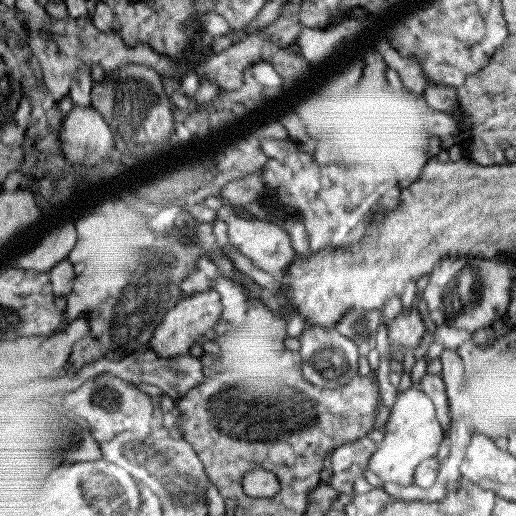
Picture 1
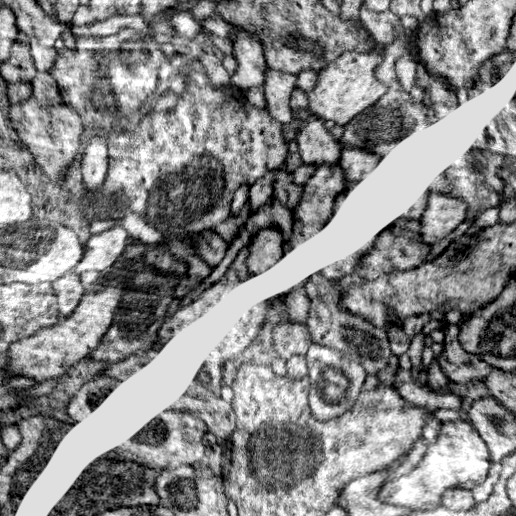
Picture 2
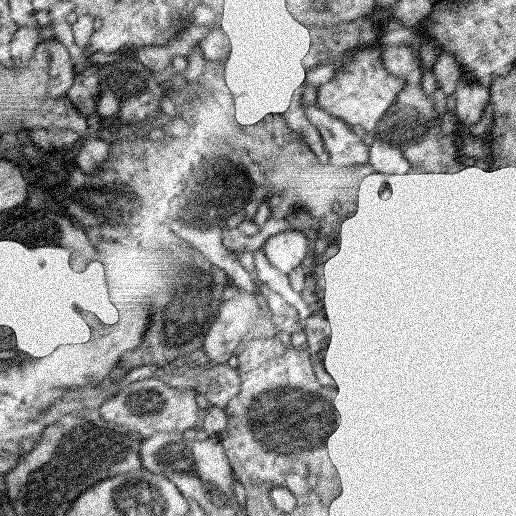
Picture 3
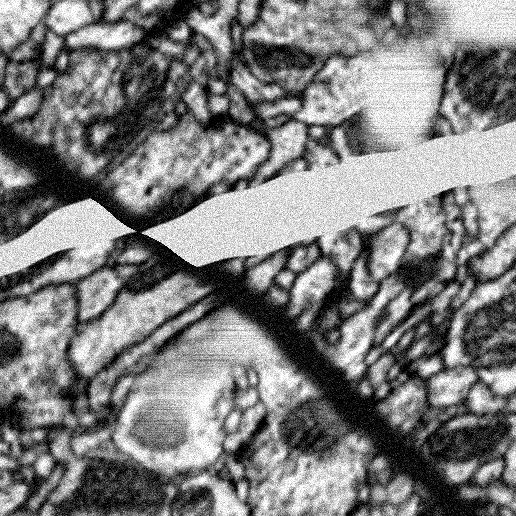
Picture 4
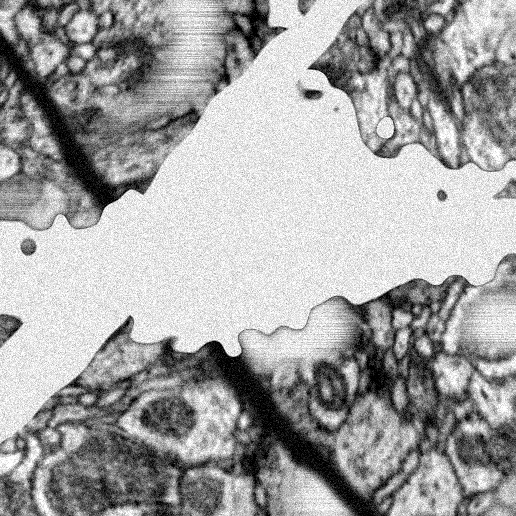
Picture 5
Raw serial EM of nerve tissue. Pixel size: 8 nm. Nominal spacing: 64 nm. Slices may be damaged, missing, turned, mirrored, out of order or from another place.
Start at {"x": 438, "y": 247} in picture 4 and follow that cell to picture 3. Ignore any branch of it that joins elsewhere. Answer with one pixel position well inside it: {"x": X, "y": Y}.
{"x": 430, "y": 142}

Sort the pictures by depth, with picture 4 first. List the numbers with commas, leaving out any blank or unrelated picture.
4, 5, 2, 3, 1

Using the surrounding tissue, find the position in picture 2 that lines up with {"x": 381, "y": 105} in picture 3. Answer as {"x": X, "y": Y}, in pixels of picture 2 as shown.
{"x": 360, "y": 106}

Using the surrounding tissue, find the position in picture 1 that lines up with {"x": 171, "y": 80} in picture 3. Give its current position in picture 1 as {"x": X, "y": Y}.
{"x": 189, "y": 100}

